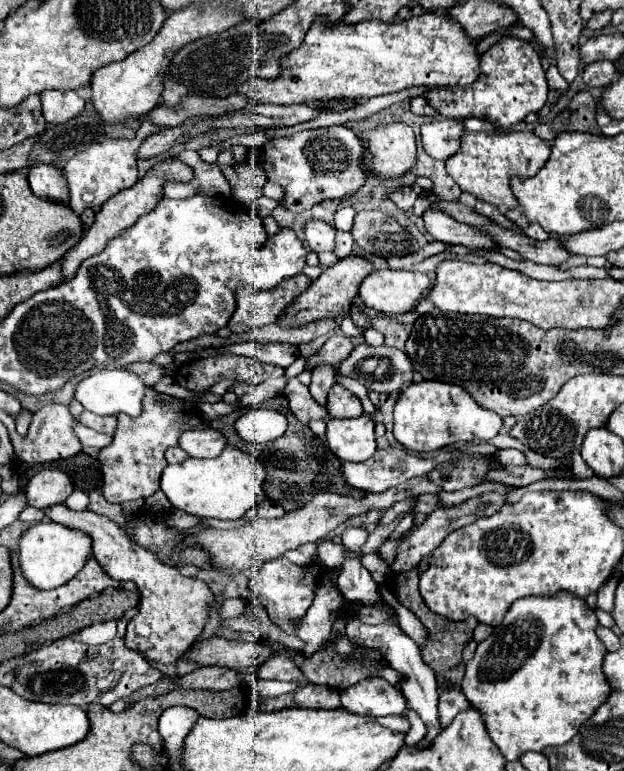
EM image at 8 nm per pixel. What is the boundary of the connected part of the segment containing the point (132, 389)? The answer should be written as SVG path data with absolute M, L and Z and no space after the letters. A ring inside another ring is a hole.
M105 368L79 382L75 390L75 398L83 404L85 410L99 416L117 416L117 414L139 416L143 412L143 396L147 390L149 386L143 384L143 380L133 372L129 372L127 368Z

